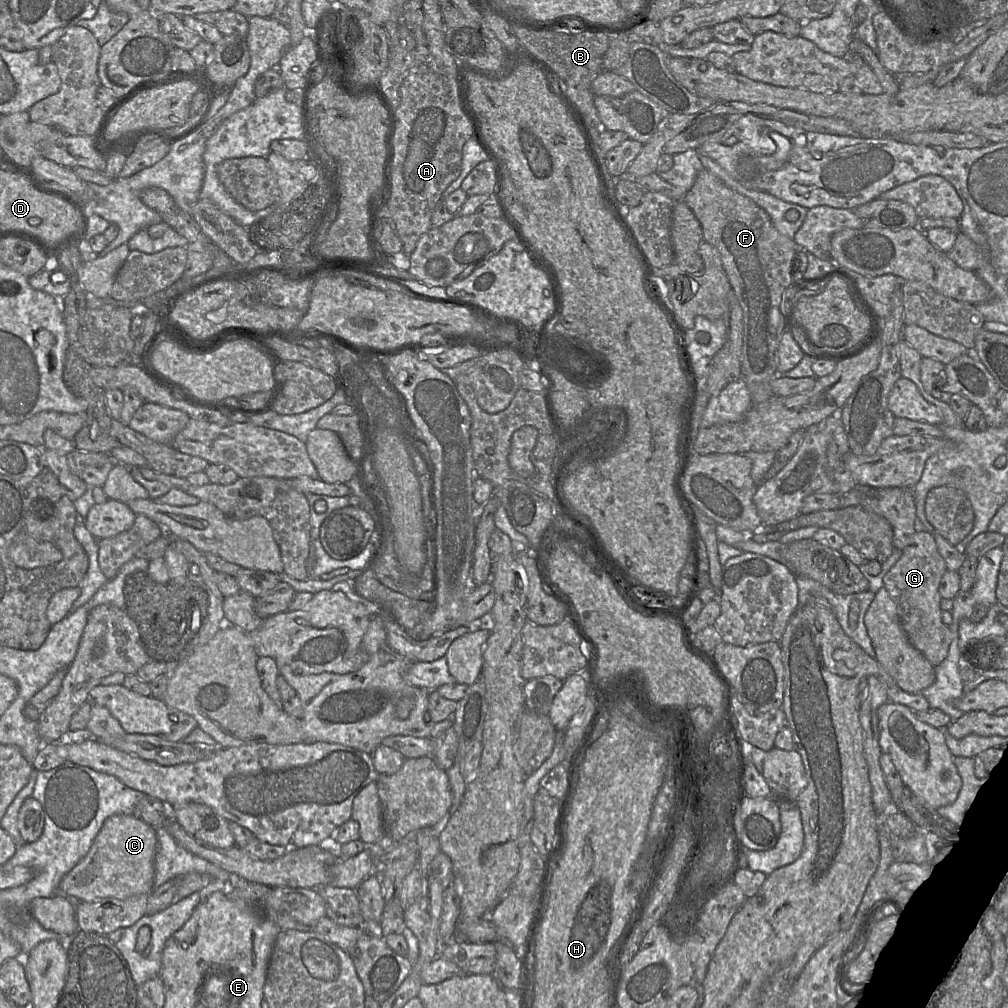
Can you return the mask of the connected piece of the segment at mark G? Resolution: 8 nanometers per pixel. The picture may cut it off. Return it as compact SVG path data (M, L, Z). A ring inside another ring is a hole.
M926 530L915 532L902 550L901 556L883 578L883 583L894 601L900 624L909 642L934 667L947 657L952 634L941 618L942 597L938 591L940 581L947 571L946 563L937 549L935 539Z

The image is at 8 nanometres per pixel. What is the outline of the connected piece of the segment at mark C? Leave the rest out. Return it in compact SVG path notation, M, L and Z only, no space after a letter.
M112 815L104 821L87 855L63 876L59 894L84 902L149 895L154 889L156 850L156 828L135 815Z

